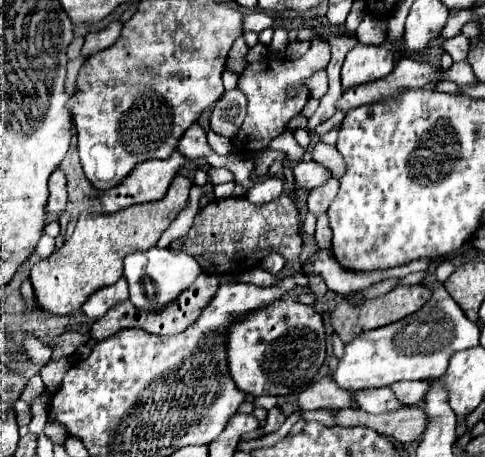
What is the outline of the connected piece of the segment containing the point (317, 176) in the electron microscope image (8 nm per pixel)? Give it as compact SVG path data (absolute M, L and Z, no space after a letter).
M301 160L293 168L293 176L295 176L297 184L303 188L317 188L331 178L331 170L315 160L309 160L309 162Z

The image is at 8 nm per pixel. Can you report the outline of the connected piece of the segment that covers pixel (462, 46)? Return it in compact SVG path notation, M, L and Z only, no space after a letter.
M457 34L457 36L449 38L449 40L445 40L445 42L441 44L441 48L443 48L443 52L451 54L451 58L453 58L455 62L463 62L463 60L467 60L469 38L465 38L463 34Z

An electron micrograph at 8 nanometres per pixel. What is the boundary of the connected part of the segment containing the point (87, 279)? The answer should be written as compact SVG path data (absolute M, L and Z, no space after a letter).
M177 176L171 182L167 196L157 202L129 206L115 214L79 214L73 236L59 248L59 252L53 252L31 268L29 280L33 284L37 306L51 316L67 316L79 310L93 292L117 282L123 276L123 258L129 252L139 252L157 244L163 230L185 208L191 186L193 182L189 178Z

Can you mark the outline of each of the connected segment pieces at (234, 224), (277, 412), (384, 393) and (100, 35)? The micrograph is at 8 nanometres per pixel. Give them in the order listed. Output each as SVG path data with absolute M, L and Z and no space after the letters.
M287 194L263 206L251 204L245 196L213 200L197 212L187 236L171 246L173 252L189 252L201 264L205 274L235 278L251 268L257 268L271 252L281 254L285 262L293 262L299 258L301 248L303 238L299 210Z
M275 406L275 408L271 408L269 410L269 416L267 416L267 424L265 424L265 432L275 432L275 430L279 430L281 428L281 424L287 420L287 416L283 414L283 410L279 408L279 406Z
M373 388L369 392L355 392L355 402L365 412L389 412L399 410L401 404L389 388Z
M111 22L105 30L85 36L85 44L83 44L81 56L89 58L89 56L93 56L95 52L101 52L101 50L109 48L111 44L115 44L115 40L119 38L119 34L121 34L121 22Z

